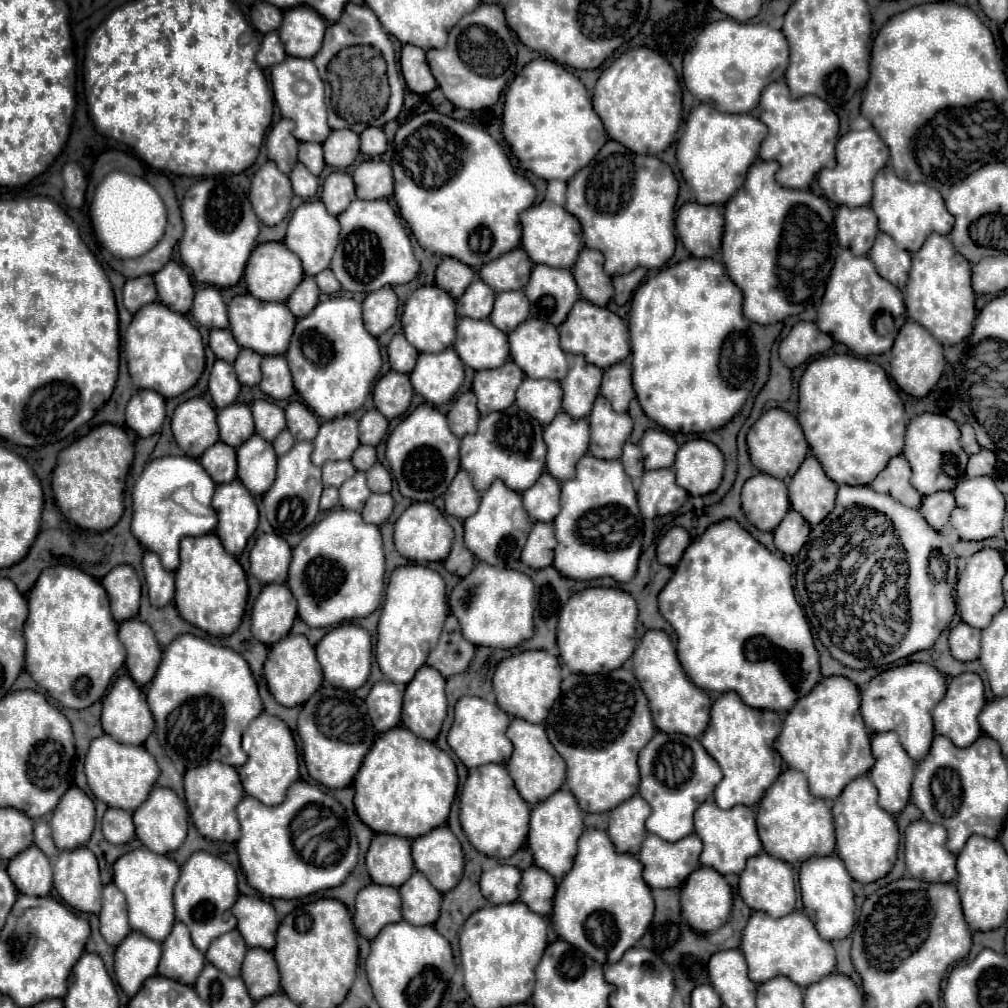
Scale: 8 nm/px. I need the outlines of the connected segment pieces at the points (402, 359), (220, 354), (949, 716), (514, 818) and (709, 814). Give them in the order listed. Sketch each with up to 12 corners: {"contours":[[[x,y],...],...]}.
{"contours":[[[395,334],[387,346],[395,372],[409,374],[419,352]],[[211,330],[209,346],[225,362],[235,362],[239,344],[231,330]],[[965,672],[949,678],[931,712],[935,732],[955,746],[981,734],[983,682]],[[503,764],[469,770],[459,820],[475,850],[513,856],[529,804]],[[713,800],[695,812],[701,866],[741,874],[761,852],[755,810],[723,810]]]}

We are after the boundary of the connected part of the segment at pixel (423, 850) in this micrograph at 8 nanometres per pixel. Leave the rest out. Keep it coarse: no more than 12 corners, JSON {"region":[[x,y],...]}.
{"region":[[447,826],[413,840],[413,862],[443,894],[463,876]]}

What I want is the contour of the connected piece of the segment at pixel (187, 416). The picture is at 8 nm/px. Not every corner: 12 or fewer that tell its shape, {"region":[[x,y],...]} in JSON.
{"region":[[191,398],[175,408],[173,436],[199,458],[219,440],[215,408]]}

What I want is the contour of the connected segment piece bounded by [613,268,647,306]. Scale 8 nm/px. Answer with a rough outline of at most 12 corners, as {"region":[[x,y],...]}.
{"region":[[647,270],[613,276],[613,300],[623,306],[643,282]]}

